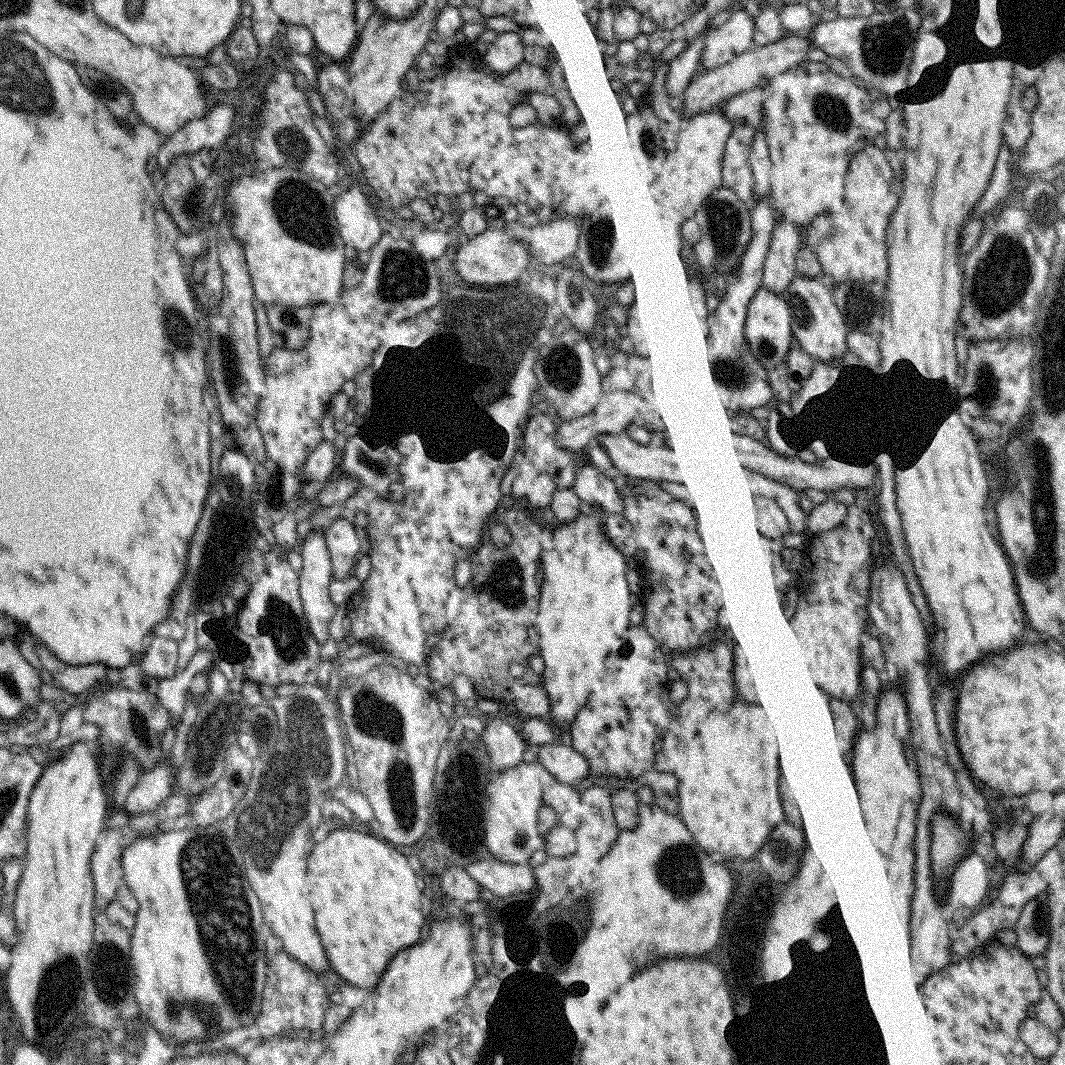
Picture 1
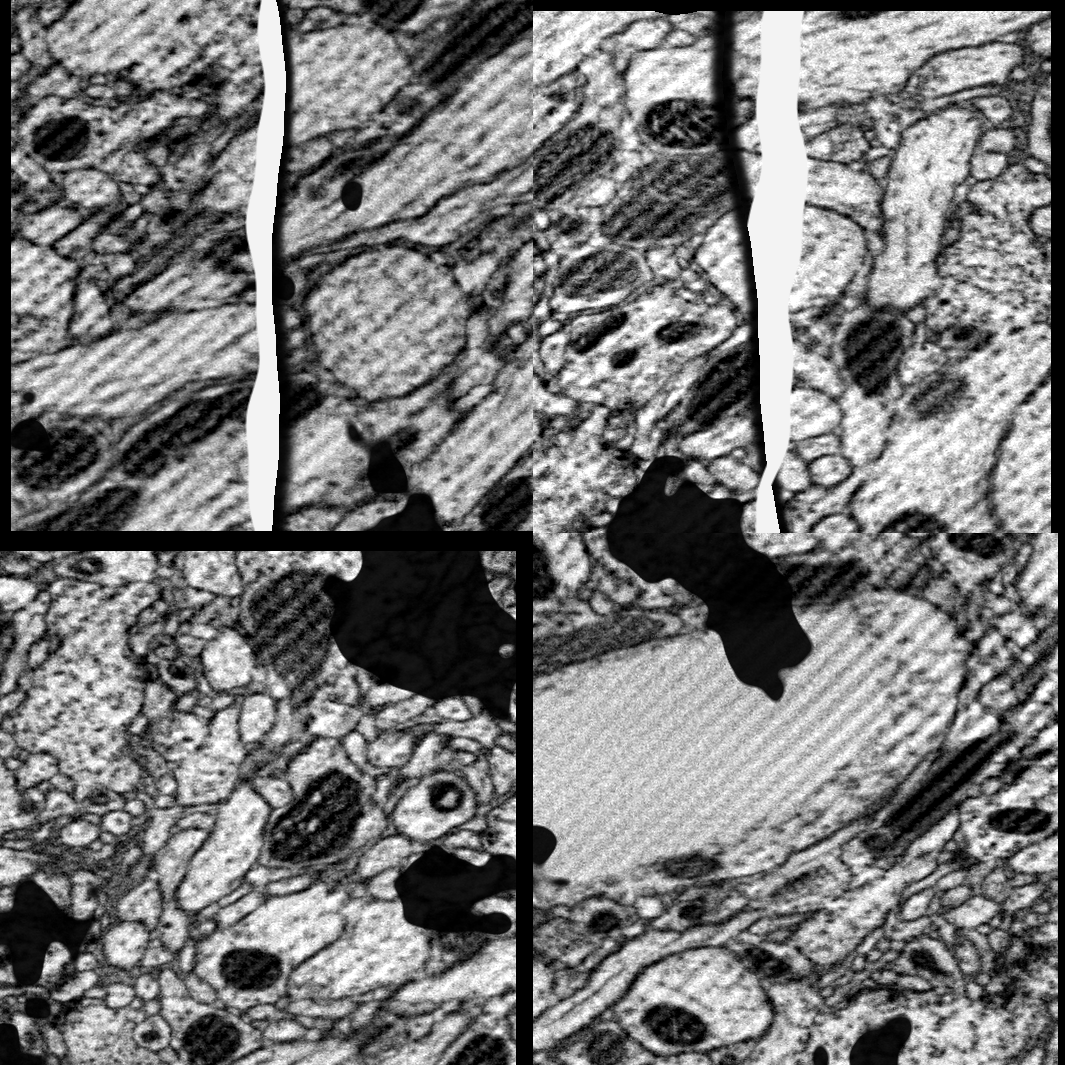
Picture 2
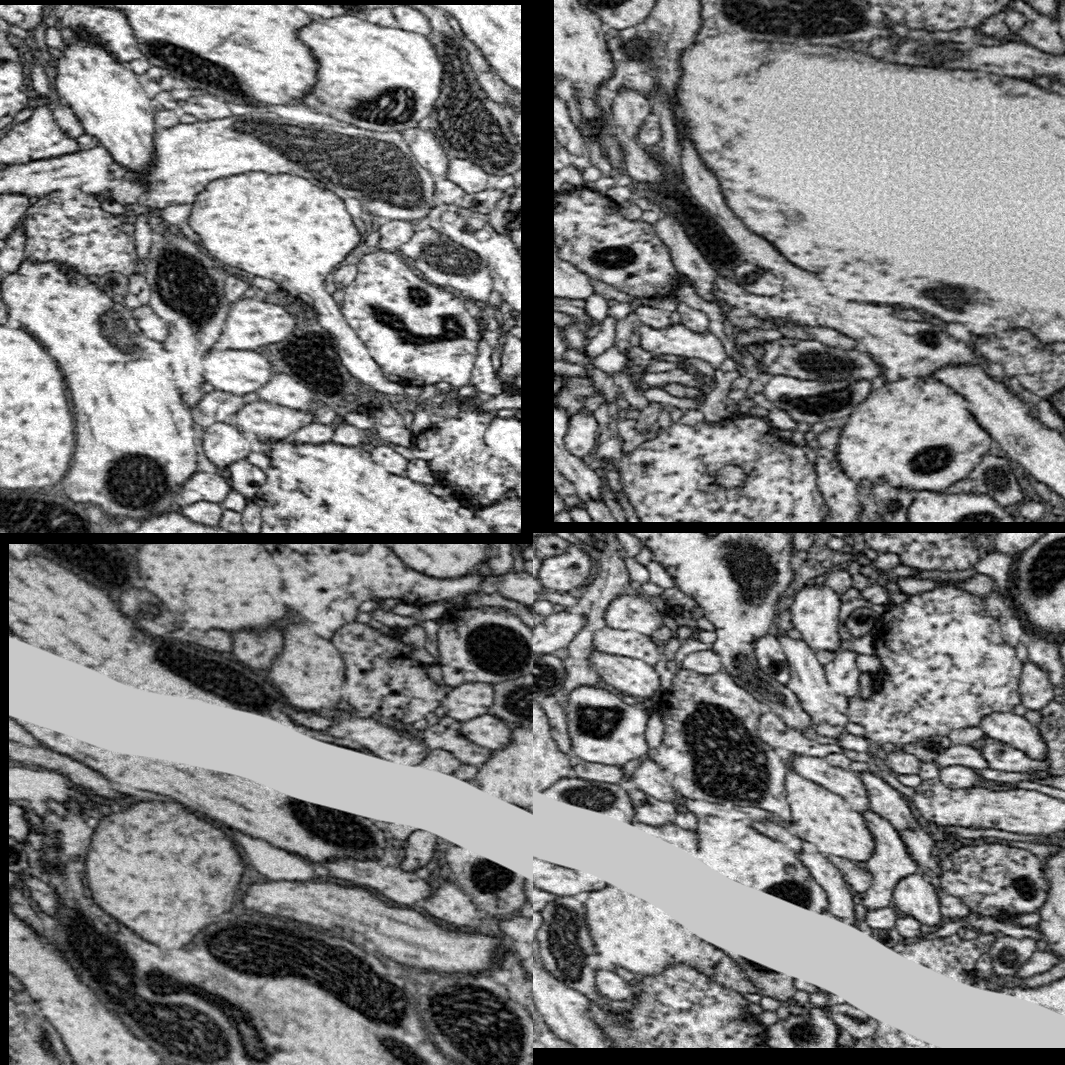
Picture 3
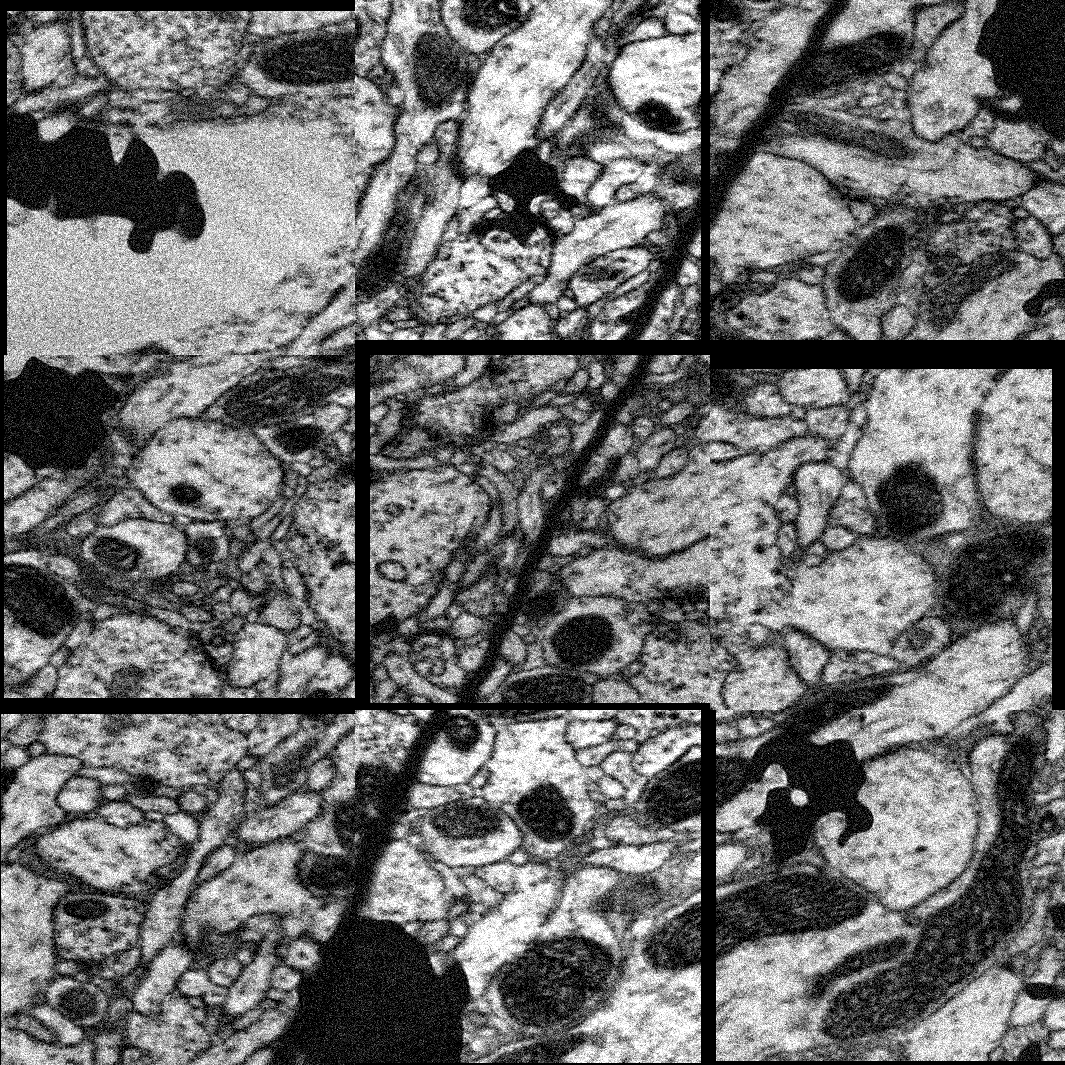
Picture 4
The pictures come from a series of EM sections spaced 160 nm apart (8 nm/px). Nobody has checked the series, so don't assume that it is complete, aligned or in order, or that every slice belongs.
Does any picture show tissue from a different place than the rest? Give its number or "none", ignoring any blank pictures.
none

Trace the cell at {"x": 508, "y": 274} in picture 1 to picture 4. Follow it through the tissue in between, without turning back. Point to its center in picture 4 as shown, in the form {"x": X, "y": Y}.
{"x": 258, "y": 650}

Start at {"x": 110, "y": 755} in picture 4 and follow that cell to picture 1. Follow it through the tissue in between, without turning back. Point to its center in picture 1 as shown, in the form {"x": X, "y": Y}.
{"x": 421, "y": 146}

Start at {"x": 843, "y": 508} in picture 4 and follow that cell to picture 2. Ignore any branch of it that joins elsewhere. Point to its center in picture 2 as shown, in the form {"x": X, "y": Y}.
{"x": 839, "y": 529}

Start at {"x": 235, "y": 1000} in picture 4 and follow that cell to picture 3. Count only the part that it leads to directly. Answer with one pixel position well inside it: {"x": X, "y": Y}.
{"x": 823, "y": 873}

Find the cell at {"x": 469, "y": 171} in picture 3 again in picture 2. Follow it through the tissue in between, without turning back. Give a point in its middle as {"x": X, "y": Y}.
{"x": 601, "y": 191}

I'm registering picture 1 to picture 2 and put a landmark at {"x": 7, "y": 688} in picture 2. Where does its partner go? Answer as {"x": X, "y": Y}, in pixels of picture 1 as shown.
{"x": 418, "y": 46}

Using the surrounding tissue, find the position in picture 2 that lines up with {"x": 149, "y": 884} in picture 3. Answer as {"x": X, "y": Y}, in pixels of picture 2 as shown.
{"x": 400, "y": 325}

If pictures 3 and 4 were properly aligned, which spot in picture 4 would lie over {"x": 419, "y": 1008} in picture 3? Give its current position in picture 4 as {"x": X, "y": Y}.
{"x": 626, "y": 968}

